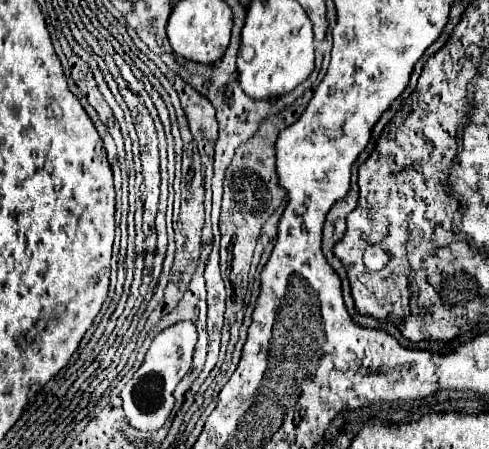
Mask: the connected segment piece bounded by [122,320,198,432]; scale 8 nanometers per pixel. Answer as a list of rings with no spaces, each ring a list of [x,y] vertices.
[[[190,320],[178,322],[166,330],[162,330],[150,344],[144,364],[140,370],[132,376],[132,380],[122,390],[122,402],[124,402],[124,414],[128,422],[142,432],[154,432],[162,428],[166,418],[172,412],[174,406],[174,390],[178,382],[184,378],[184,374],[192,366],[192,354],[198,342],[196,326]]]

